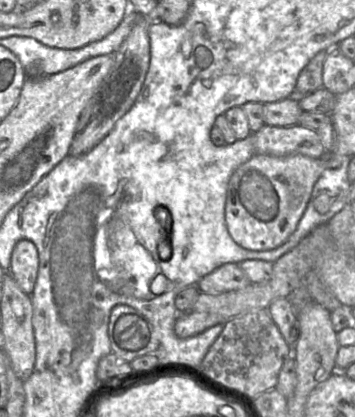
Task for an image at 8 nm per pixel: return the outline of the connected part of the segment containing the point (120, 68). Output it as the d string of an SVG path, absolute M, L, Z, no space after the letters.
M143 16L134 23L129 35L114 54L113 67L82 112L70 147L73 156L86 154L100 143L136 101L150 63L149 19Z

